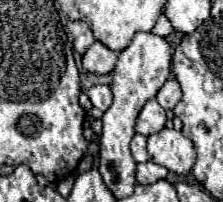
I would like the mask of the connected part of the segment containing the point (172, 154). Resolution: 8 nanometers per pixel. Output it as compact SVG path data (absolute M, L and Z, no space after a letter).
M161 129L147 139L149 155L155 163L167 167L171 173L187 175L195 163L193 143L175 129Z

